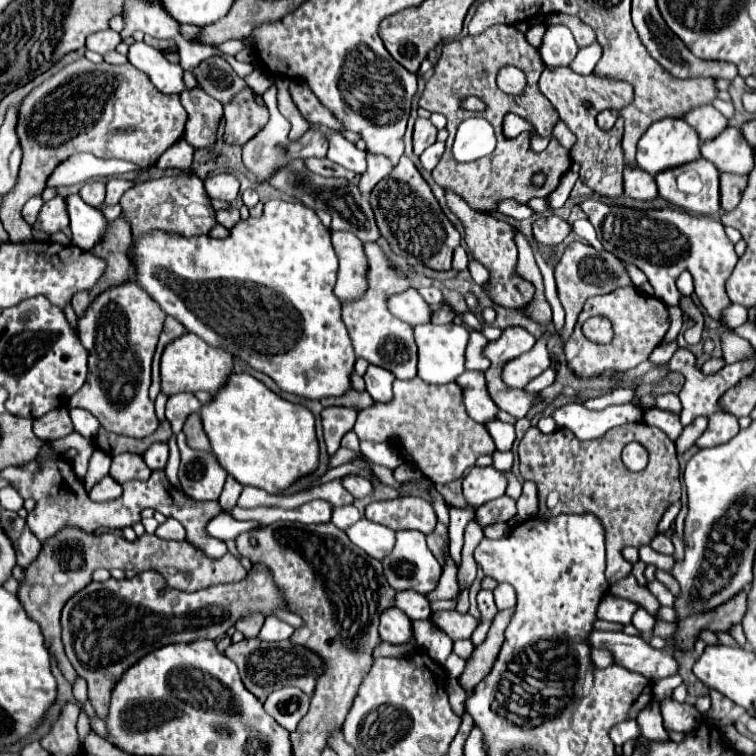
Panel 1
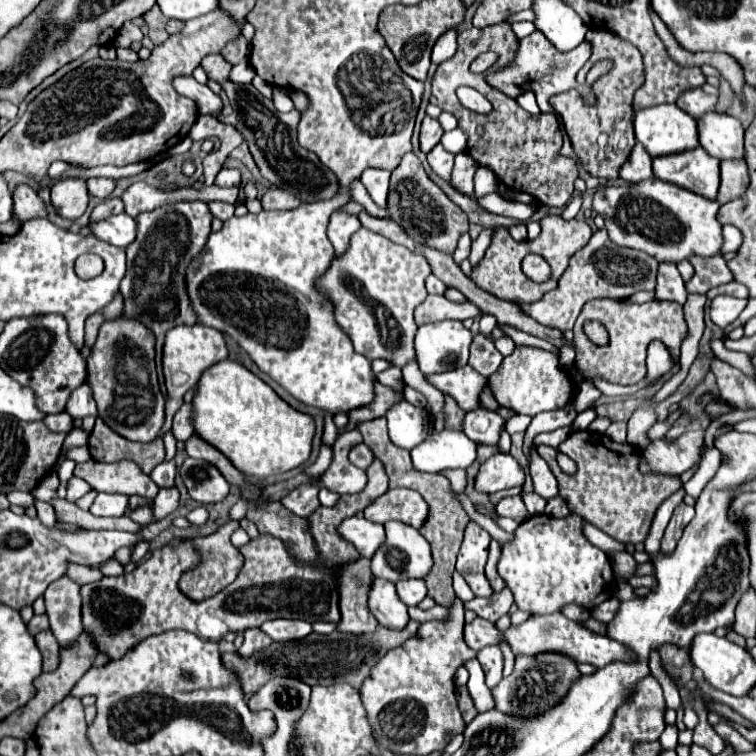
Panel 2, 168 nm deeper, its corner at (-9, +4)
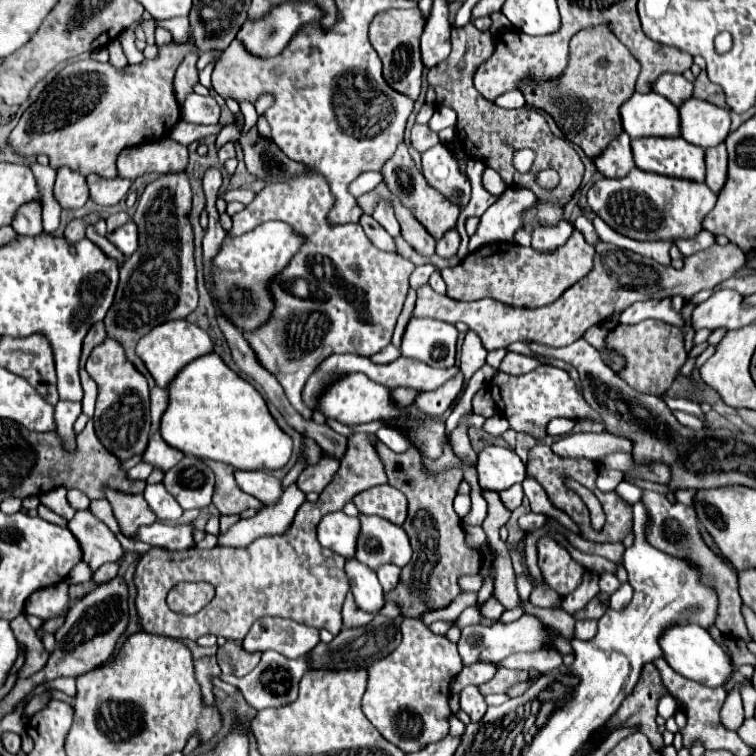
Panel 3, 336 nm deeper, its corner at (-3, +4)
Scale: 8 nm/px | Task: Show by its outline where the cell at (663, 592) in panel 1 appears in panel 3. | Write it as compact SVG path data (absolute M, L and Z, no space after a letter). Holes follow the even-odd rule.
M604 571L604 573L600 575L600 589L602 589L602 591L606 591L606 593L614 593L618 587L620 587L620 581L618 581L612 573Z

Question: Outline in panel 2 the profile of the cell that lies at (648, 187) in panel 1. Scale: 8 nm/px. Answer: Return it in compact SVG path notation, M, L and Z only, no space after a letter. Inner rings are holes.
M636 145L628 157L628 161L620 169L620 177L628 183L640 183L646 179L652 179L652 157L642 149L642 145Z

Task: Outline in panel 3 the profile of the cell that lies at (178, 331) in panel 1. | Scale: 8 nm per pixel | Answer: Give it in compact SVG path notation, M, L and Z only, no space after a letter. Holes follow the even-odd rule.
M184 171L163 174L148 184L134 213L140 233L140 249L128 257L120 269L120 283L112 307L104 317L106 335L124 347L128 361L150 377L144 363L136 357L134 347L140 337L164 321L188 317L198 303L194 243L188 213L192 207L192 189ZM164 190L168 191L164 191Z

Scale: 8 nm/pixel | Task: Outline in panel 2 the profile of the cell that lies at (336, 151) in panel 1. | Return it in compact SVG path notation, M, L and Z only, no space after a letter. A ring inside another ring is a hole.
M364 169L362 171L362 183L366 185L370 197L376 201L378 207L386 207L386 197L388 197L388 181L390 181L390 171L384 169Z

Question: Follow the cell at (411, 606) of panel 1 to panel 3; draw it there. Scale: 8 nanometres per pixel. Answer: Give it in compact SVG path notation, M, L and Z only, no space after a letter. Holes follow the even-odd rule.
M388 563L388 565L380 565L376 571L380 585L384 591L392 591L396 587L396 581L400 581L400 567Z

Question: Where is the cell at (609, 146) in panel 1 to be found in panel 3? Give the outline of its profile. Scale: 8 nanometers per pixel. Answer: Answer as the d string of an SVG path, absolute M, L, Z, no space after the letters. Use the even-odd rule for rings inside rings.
M594 25L594 27L586 27L586 29L578 31L570 39L568 67L564 69L564 73L560 77L548 79L548 81L532 81L530 79L530 81L522 81L518 87L520 87L520 93L524 95L524 99L526 99L526 103L530 107L544 109L548 115L552 115L552 119L556 121L560 131L566 133L566 139L570 139L572 143L582 147L588 157L594 157L596 153L604 151L604 145L608 145L608 141L612 141L612 137L622 133L620 105L634 93L634 85L636 85L638 73L640 73L640 63L616 39L616 35L606 25ZM602 59L606 61L604 67L598 65L598 61L602 61Z

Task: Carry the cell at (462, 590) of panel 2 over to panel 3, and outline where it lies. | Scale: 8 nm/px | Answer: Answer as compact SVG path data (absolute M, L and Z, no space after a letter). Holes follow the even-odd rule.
M468 607L468 609L464 609L462 613L460 613L460 617L452 623L454 627L458 627L458 629L464 629L464 627L468 627L468 625L472 625L472 623L494 623L494 621L490 621L490 619L484 619L480 613L478 613L478 609L476 607Z

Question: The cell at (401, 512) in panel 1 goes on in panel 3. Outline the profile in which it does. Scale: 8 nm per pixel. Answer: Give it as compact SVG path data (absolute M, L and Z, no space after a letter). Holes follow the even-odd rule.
M380 485L376 489L358 493L354 497L354 505L358 507L360 513L384 517L394 525L402 525L406 521L408 511L406 497L398 489L392 489L390 485Z

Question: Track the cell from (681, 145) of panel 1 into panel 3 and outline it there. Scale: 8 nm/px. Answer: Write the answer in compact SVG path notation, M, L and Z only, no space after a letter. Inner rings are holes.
M634 93L620 107L622 127L632 139L640 137L678 137L678 107L658 93Z

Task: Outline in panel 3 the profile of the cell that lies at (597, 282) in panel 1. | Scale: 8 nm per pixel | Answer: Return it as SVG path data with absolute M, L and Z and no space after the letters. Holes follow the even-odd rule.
M598 243L596 245L596 261L594 269L584 281L572 285L558 301L540 309L512 309L508 305L500 305L492 299L480 299L474 303L452 301L446 295L438 295L430 285L422 285L418 289L418 299L414 307L414 317L432 317L446 323L466 323L482 341L486 351L508 347L516 341L520 343L542 343L548 347L566 347L578 341L592 325L604 323L610 315L624 311L636 301L646 299L664 299L682 295L686 301L702 289L712 289L718 283L730 279L742 265L746 263L744 251L734 243L728 245L712 245L706 251L698 251L684 259L682 269L674 269L672 265L660 265L648 257L638 253L620 249L616 245Z

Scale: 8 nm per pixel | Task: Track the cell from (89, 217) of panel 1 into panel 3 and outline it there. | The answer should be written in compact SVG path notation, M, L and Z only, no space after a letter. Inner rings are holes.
M126 223L120 229L116 229L114 233L108 235L110 241L128 257L138 249L138 229L134 223Z

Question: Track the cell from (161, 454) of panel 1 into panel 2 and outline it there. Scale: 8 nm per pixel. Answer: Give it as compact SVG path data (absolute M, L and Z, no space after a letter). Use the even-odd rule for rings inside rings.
M162 461L154 467L154 471L150 473L150 477L160 485L160 487L170 487L174 485L174 477L176 477L176 463L172 461Z

